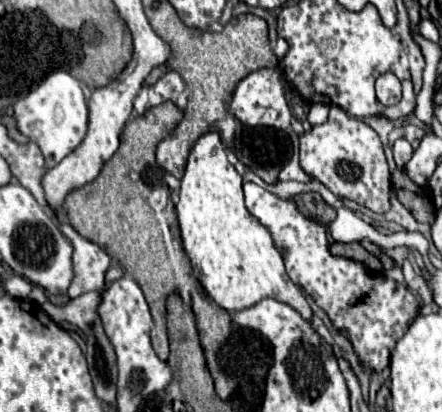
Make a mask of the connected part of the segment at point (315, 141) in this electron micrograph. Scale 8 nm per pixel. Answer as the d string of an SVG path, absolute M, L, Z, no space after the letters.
M338 106L330 108L330 116L322 126L314 126L312 132L300 138L300 166L340 198L354 200L376 214L390 208L390 170L378 134Z

